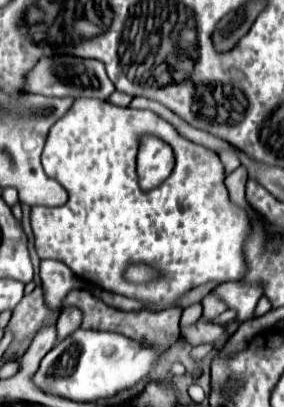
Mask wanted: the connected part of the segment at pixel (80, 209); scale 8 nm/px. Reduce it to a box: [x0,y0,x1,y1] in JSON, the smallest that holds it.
[30,98,248,310]

